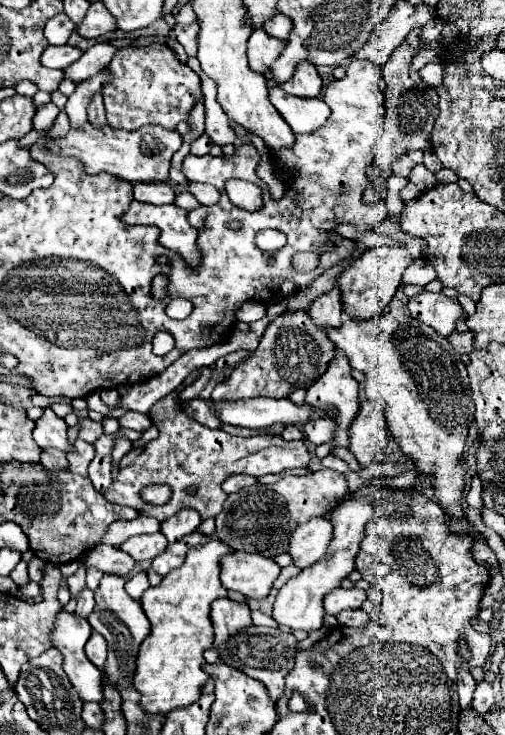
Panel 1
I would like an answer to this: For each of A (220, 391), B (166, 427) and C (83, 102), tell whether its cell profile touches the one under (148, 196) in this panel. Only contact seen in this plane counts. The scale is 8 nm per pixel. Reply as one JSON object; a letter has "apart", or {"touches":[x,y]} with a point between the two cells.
{"A":"apart","B":"apart","C":"apart"}

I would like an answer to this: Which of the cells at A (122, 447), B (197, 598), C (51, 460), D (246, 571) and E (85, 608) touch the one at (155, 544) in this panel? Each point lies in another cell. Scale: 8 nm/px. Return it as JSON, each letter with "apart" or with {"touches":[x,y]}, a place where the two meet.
{"A":"apart","B":"apart","C":"apart","D":"apart","E":"apart"}

